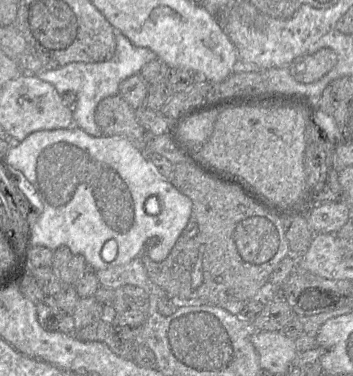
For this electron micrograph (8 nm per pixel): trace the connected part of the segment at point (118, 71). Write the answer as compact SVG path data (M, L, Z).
M116 32L116 36L115 36L115 39L116 39L116 52L115 52L115 55L108 61L103 61L103 62L96 62L96 63L70 63L68 65L65 65L63 67L60 67L60 68L57 68L57 69L53 69L53 70L43 70L41 71L40 73L36 74L35 76L40 79L41 81L43 82L46 82L46 83L49 83L51 84L55 89L56 91L59 93L59 95L61 96L62 94L66 93L66 92L69 92L67 93L68 96L69 96L69 101L70 101L70 104L68 105L68 103L62 99L62 101L65 102L66 106L71 106L72 107L72 114L73 114L73 126L76 126L80 129L82 129L84 132L86 132L87 134L91 135L91 136L94 136L94 137L103 137L105 136L102 131L100 130L100 128L98 127L98 125L96 124L95 122L95 112L96 112L96 108L98 106L98 104L105 98L107 97L110 97L110 96L114 96L116 94L118 94L118 90L119 90L119 85L124 81L126 80L127 78L133 76L133 75L136 75L136 74L139 74L139 72L141 71L141 69L143 68L144 65L146 65L147 63L149 63L150 61L154 60L157 58L156 54L154 52L152 52L151 50L147 49L147 48L143 48L143 47L137 47L135 45L133 45L131 43L131 41L125 37L123 34L121 34L120 32Z

